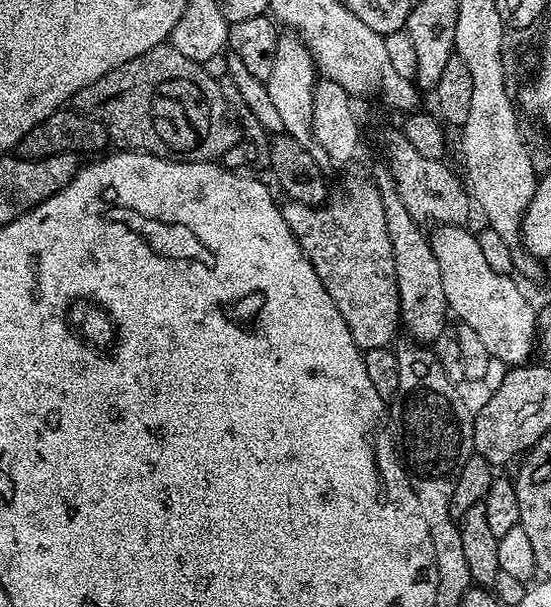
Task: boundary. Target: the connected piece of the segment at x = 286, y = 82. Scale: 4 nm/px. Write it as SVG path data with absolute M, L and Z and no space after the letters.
M292 32L282 33L279 48L275 48L275 65L271 76L265 81L265 87L283 120L284 133L299 140L299 144L303 144L303 148L307 148L319 165L325 168L330 165L331 159L323 144L319 144L313 136L313 93L318 81L319 71L304 42Z

